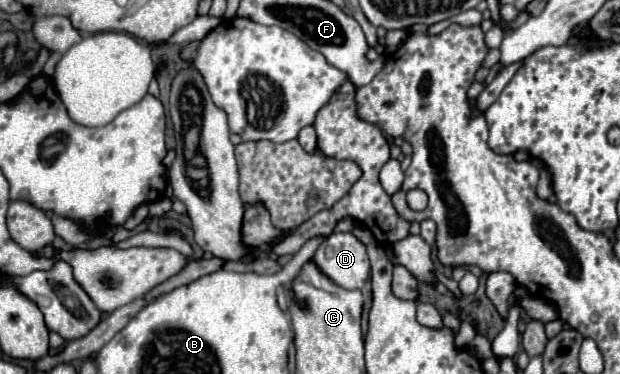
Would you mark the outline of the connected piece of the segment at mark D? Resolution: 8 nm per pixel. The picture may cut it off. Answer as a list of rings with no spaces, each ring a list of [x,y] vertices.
[[[352,233],[328,235],[312,261],[316,261],[322,273],[344,289],[362,289],[370,279],[366,245]]]

